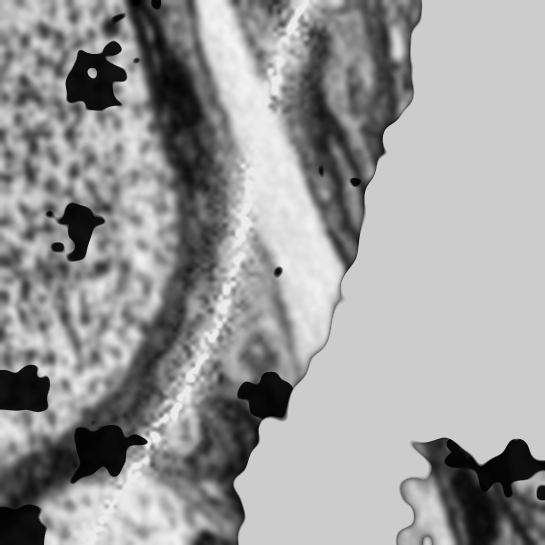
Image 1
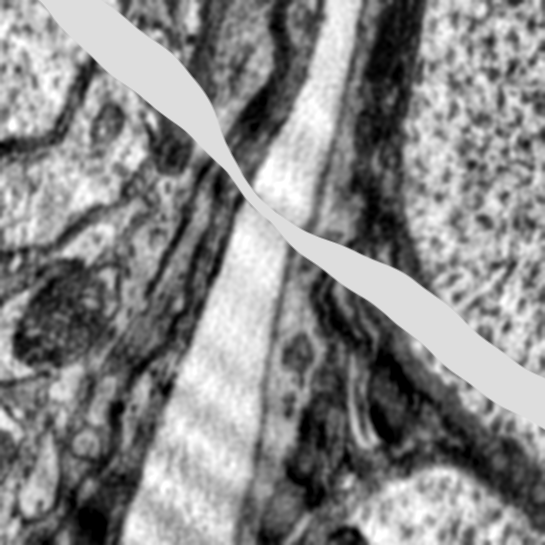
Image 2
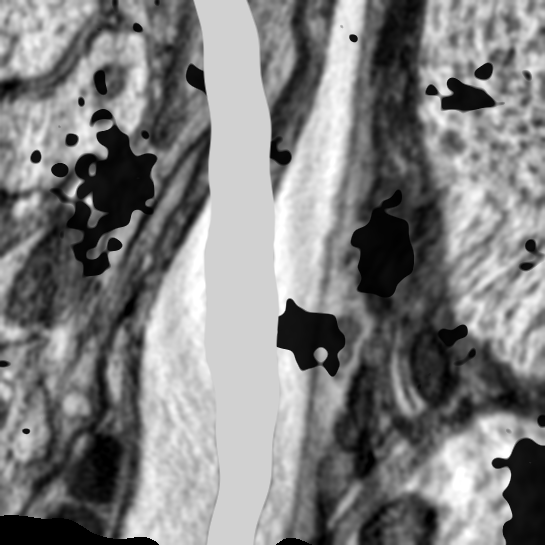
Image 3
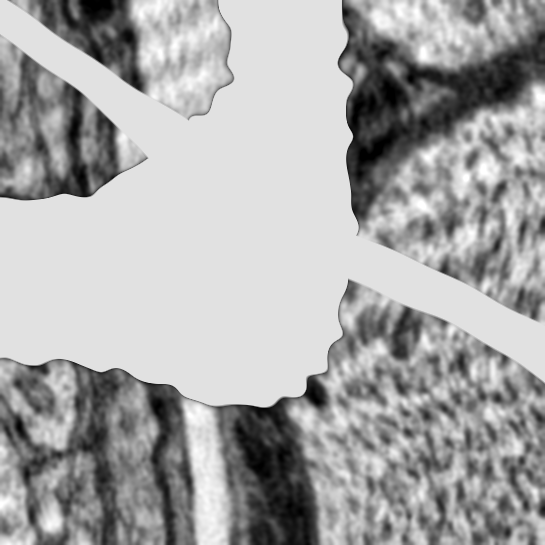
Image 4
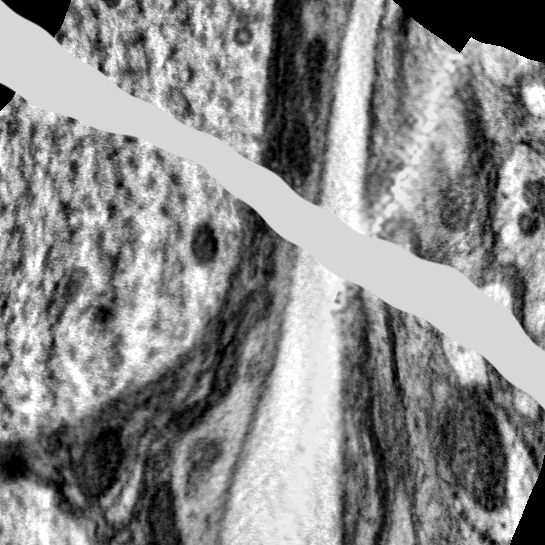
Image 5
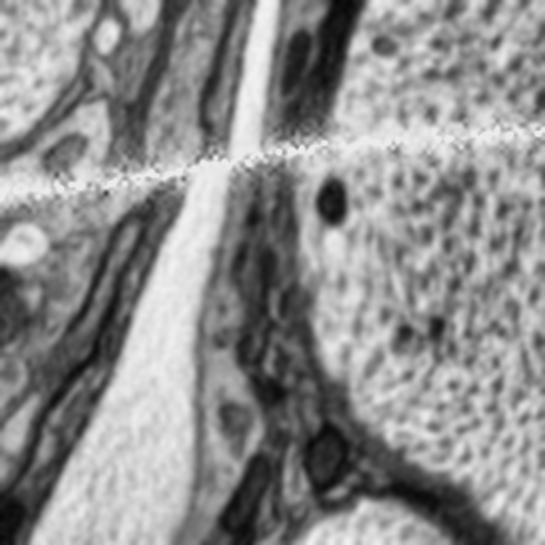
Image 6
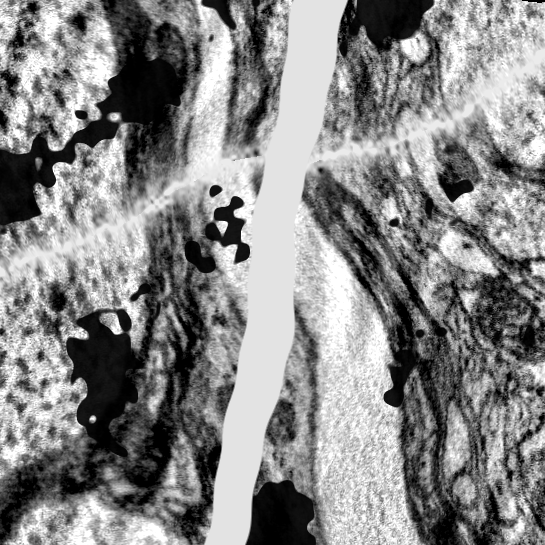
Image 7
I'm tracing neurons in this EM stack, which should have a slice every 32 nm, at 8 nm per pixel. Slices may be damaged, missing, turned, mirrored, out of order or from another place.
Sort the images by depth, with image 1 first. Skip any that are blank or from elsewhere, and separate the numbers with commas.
1, 2, 3, 4, 5, 6, 7

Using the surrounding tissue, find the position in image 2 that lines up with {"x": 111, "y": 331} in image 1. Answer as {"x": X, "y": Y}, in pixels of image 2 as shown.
{"x": 468, "y": 274}

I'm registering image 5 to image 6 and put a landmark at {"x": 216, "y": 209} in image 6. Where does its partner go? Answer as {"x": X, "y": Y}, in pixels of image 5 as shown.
{"x": 305, "y": 268}

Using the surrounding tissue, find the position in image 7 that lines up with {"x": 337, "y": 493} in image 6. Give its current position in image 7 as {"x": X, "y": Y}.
{"x": 124, "y": 486}

